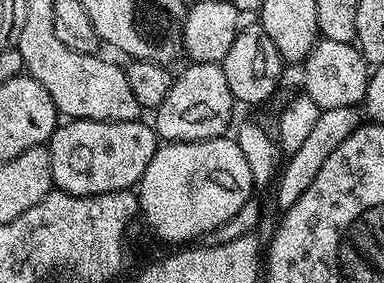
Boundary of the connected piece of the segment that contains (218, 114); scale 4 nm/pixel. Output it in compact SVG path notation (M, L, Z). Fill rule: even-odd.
M193 62L187 66L181 75L177 74L173 78L170 93L166 93L166 101L162 101L162 105L154 111L156 133L164 143L197 143L203 139L219 139L227 132L224 130L228 126L233 126L234 100L223 66Z

